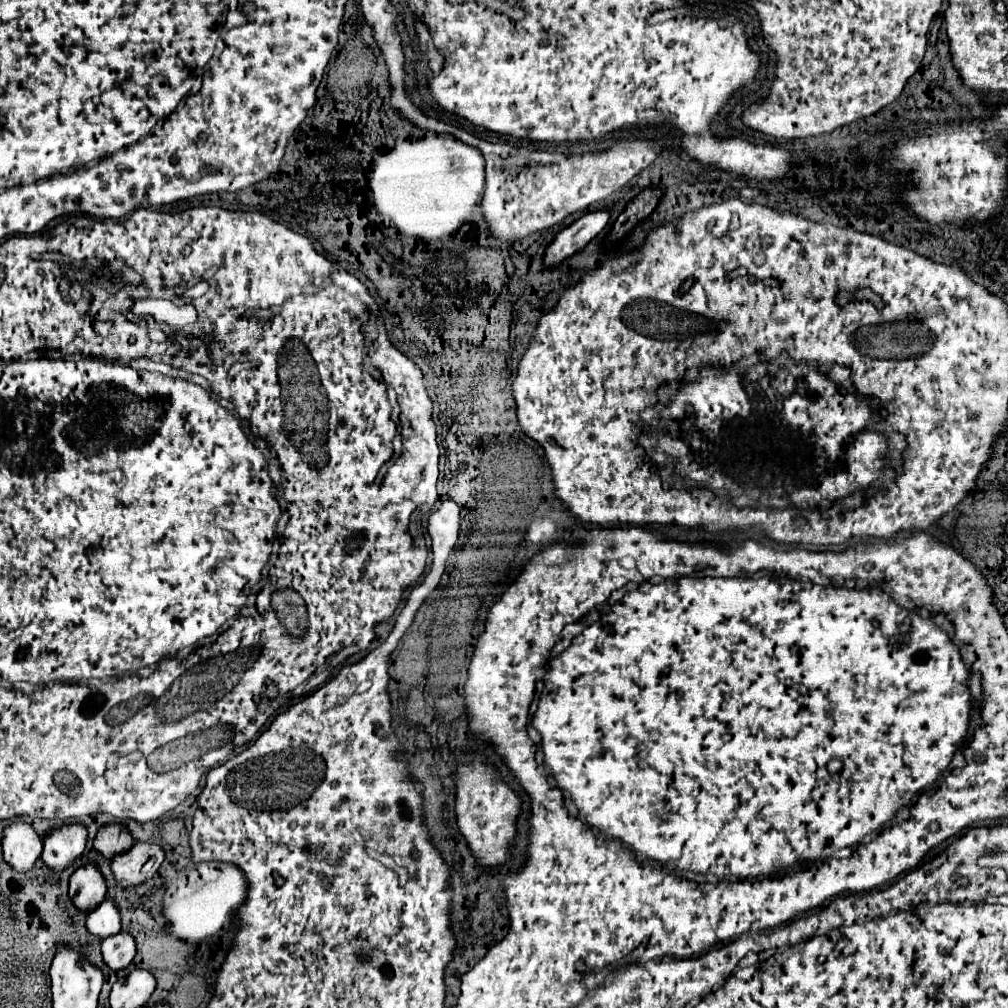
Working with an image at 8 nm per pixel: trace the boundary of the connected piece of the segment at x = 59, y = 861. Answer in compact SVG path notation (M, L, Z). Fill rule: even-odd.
M62 825L44 835L42 861L54 869L62 871L70 867L86 847L86 827L84 825Z

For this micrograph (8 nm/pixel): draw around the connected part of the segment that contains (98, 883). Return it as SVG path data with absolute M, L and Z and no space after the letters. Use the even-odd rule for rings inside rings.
M88 863L74 871L70 877L70 897L82 911L90 911L94 903L100 903L102 897L106 897L106 879L96 865Z

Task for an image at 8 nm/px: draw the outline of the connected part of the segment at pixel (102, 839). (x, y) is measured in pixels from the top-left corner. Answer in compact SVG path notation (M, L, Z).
M104 825L102 829L98 829L98 835L94 839L96 851L100 851L108 859L116 857L122 851L128 851L132 845L134 845L132 835L120 825Z

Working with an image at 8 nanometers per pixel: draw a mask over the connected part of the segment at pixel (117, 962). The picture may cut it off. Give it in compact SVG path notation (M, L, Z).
M118 931L116 935L110 935L102 941L102 957L112 971L128 967L134 955L136 955L136 943L134 937L126 931Z

